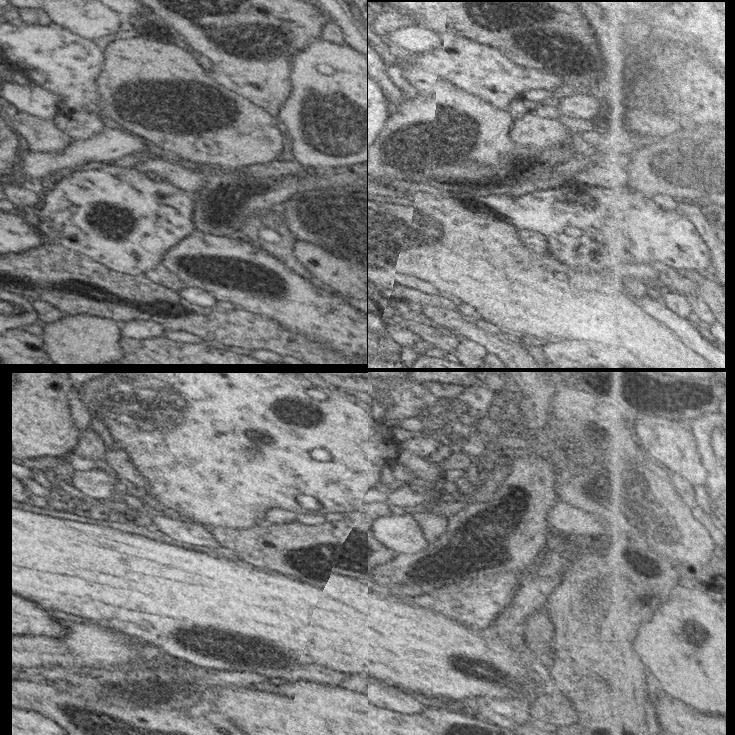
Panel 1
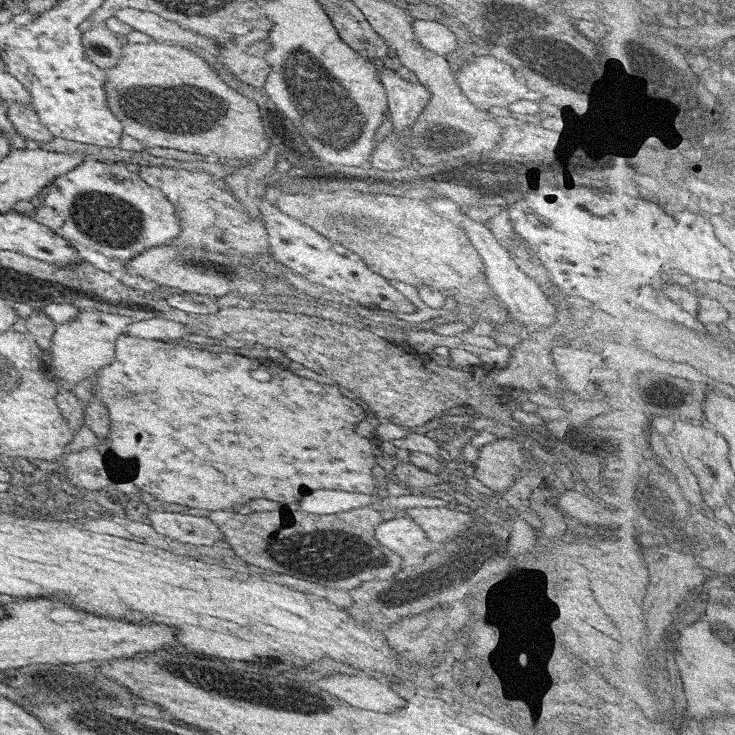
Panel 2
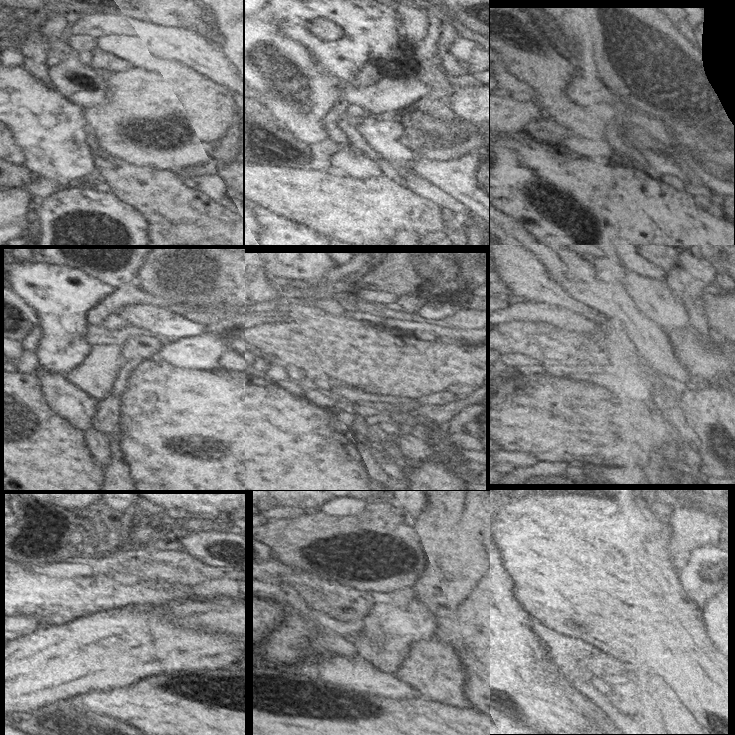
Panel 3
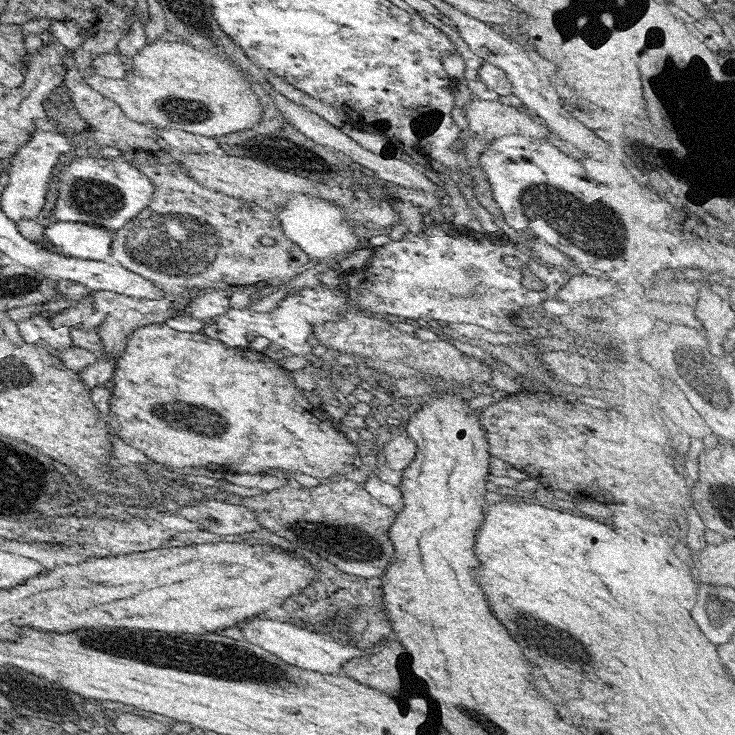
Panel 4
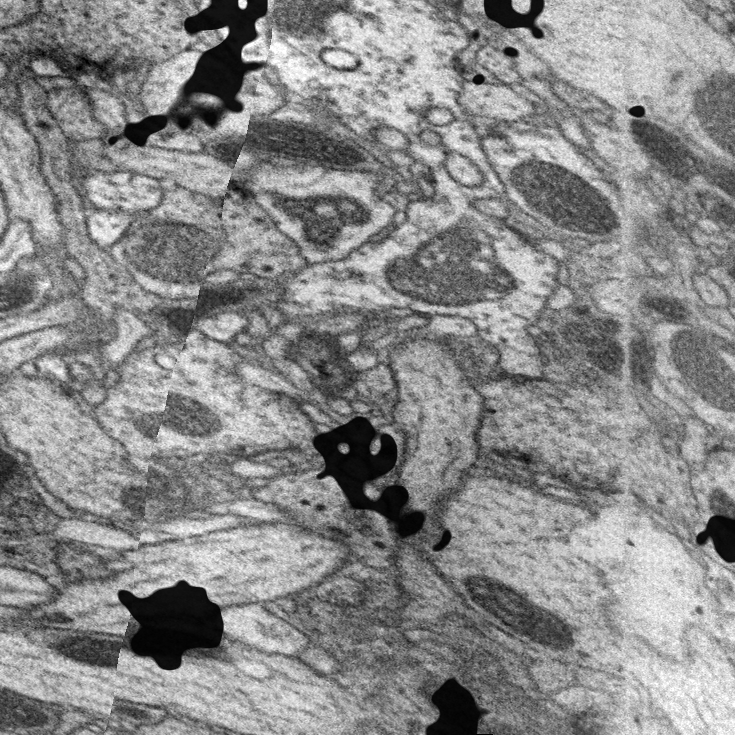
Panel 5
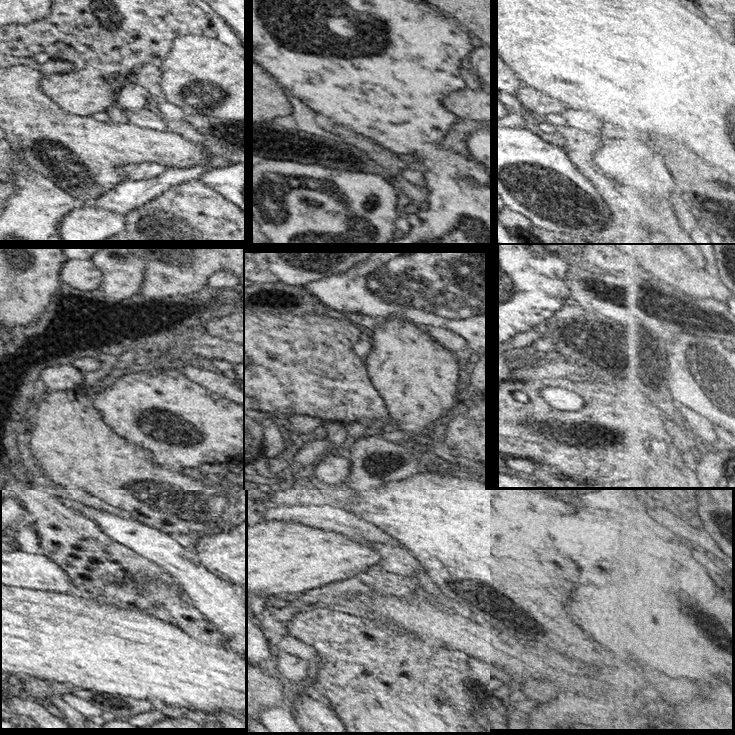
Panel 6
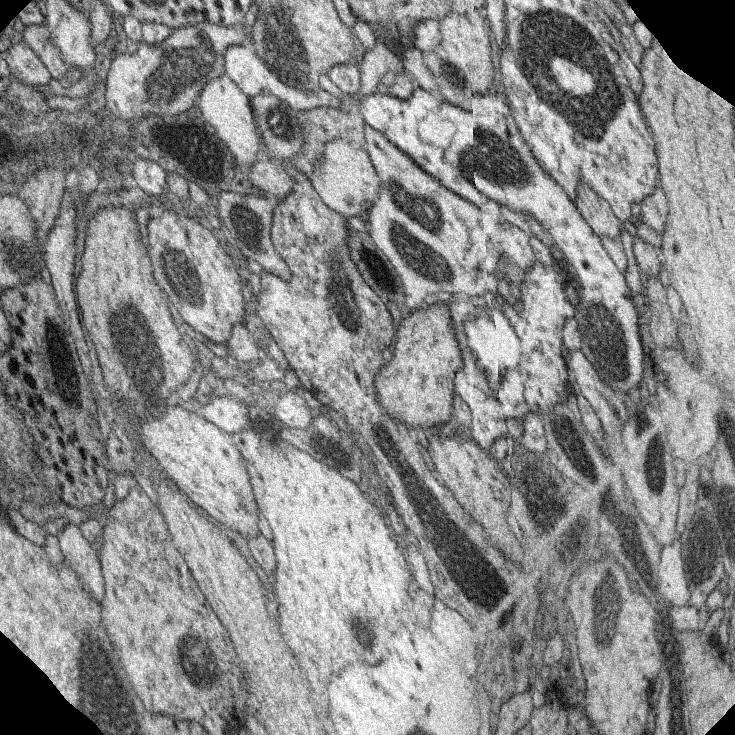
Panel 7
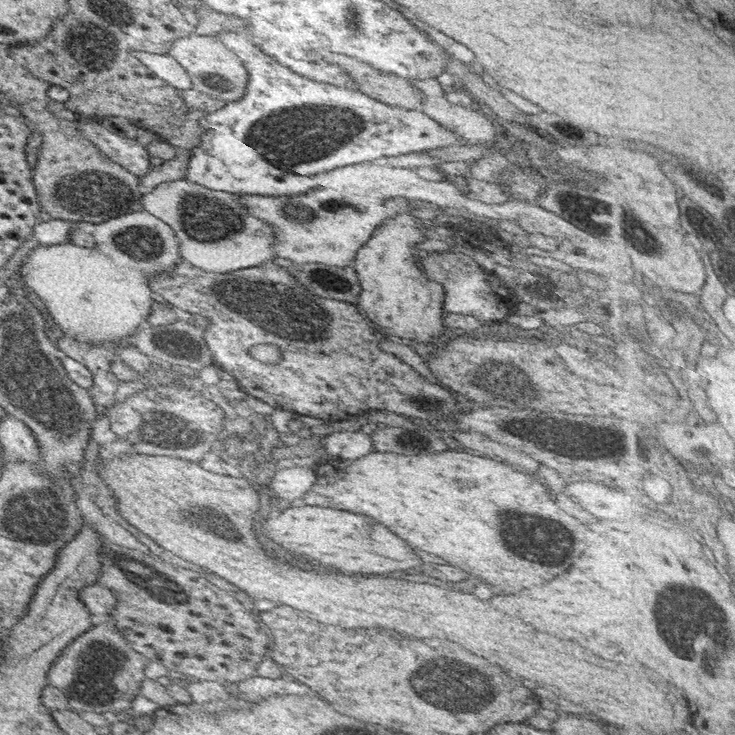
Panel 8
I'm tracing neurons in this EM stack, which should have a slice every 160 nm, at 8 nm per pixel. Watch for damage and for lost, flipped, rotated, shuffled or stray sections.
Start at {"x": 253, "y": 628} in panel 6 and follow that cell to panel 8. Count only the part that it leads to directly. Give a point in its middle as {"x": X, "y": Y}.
{"x": 17, "y": 442}

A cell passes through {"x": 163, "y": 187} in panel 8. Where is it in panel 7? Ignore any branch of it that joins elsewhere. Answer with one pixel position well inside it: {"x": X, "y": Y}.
{"x": 345, "y": 181}

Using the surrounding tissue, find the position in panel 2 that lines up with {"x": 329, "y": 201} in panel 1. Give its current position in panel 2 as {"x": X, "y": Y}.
{"x": 330, "y": 204}

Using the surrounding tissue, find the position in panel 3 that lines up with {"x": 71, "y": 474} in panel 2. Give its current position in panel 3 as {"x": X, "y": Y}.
{"x": 94, "y": 508}

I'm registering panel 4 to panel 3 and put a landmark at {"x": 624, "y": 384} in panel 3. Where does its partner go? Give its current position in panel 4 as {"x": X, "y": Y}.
{"x": 632, "y": 423}

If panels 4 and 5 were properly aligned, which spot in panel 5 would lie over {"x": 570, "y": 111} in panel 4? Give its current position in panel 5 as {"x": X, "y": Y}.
{"x": 579, "y": 99}

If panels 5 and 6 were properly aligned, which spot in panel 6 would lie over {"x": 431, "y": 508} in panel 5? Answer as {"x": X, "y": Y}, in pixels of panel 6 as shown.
{"x": 432, "y": 515}

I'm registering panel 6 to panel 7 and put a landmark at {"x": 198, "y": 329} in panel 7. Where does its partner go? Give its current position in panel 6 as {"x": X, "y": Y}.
{"x": 209, "y": 455}

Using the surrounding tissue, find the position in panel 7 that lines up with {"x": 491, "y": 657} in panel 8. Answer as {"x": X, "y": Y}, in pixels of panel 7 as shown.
{"x": 254, "y": 662}

